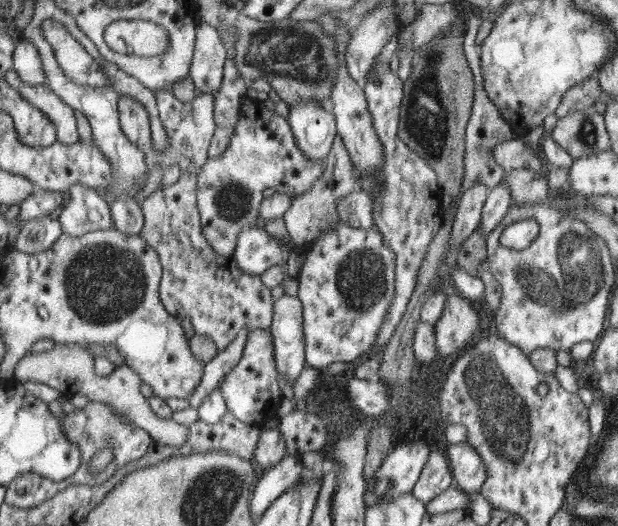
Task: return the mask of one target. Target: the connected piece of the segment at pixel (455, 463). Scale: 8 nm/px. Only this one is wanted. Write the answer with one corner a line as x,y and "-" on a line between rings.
468,440
449,444
446,453
450,458
454,481
458,487
467,495
478,494
480,487
488,479
488,468
480,454
474,450
474,446

